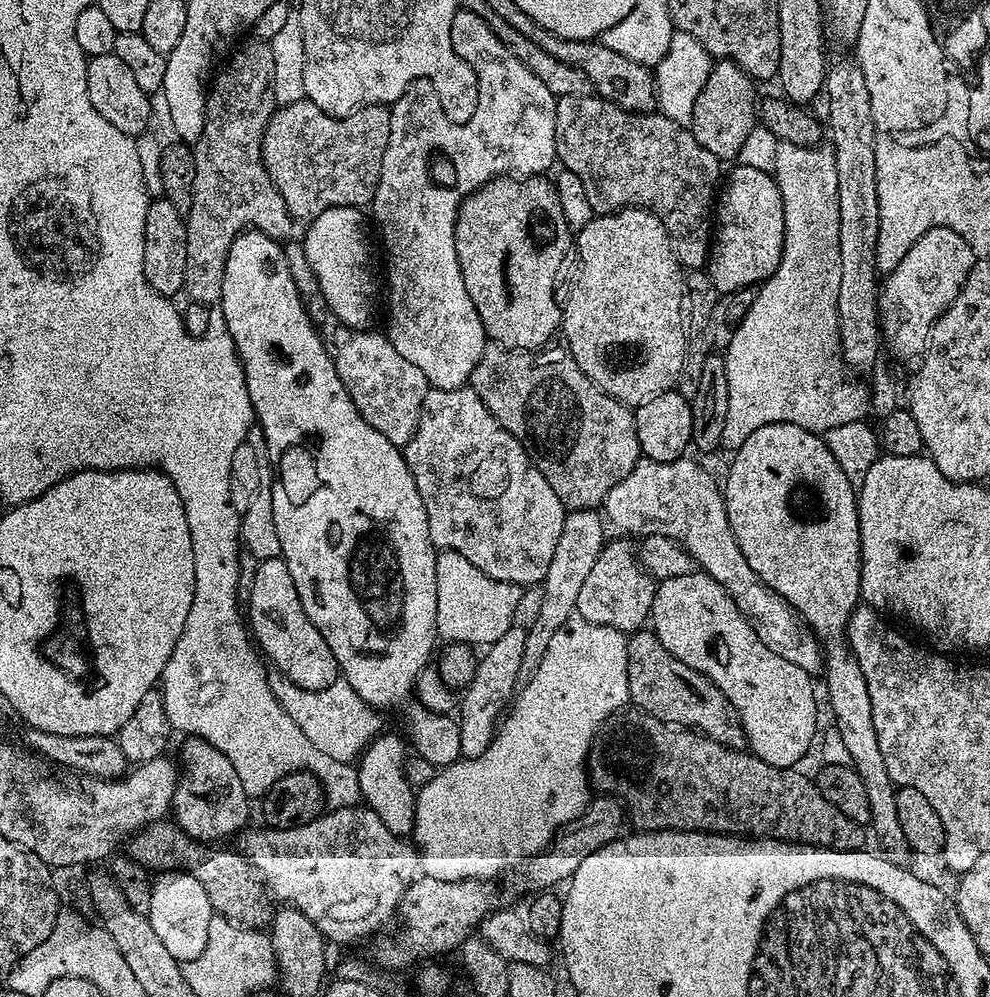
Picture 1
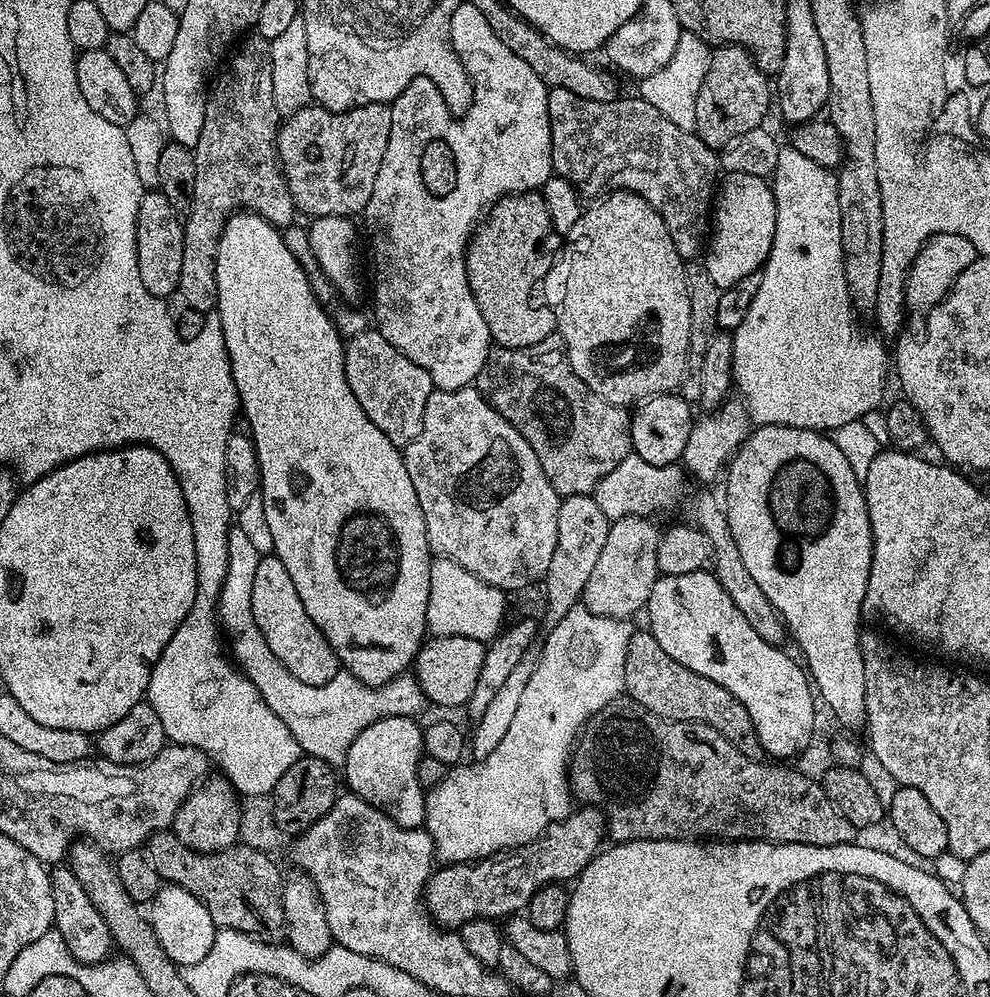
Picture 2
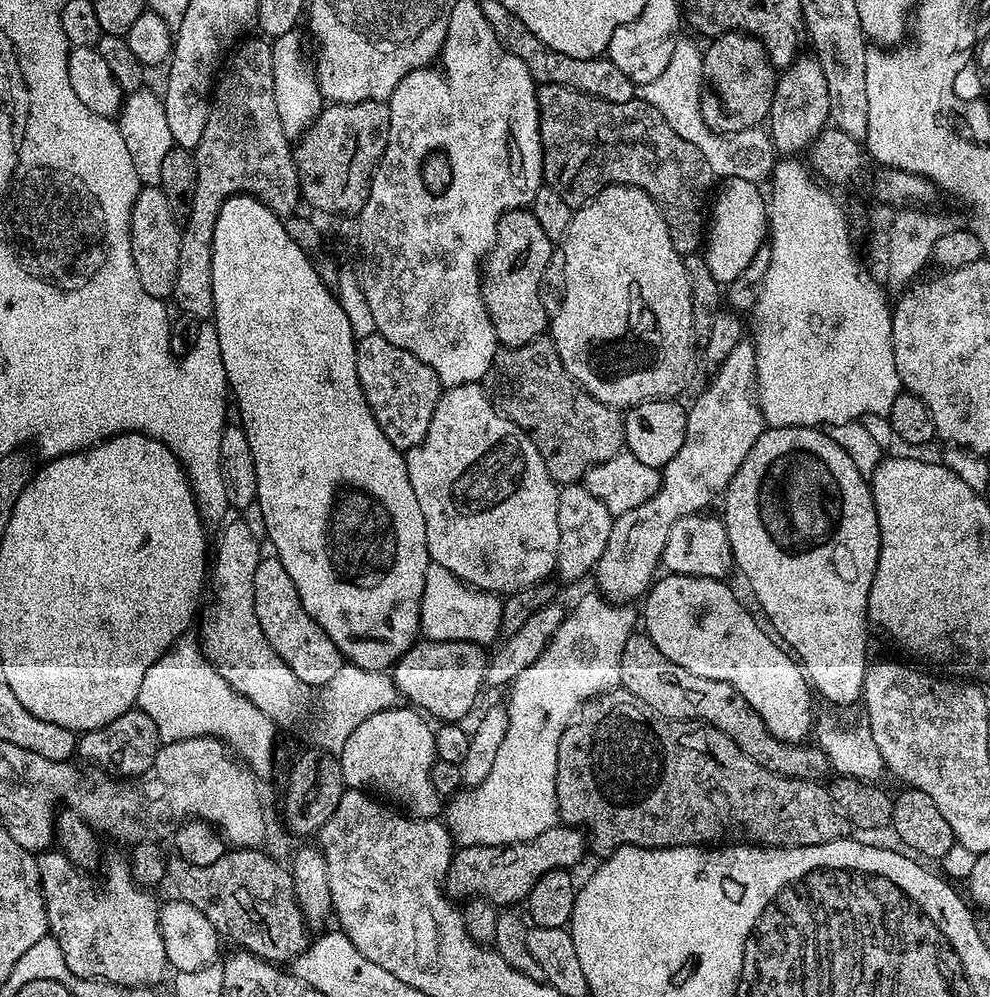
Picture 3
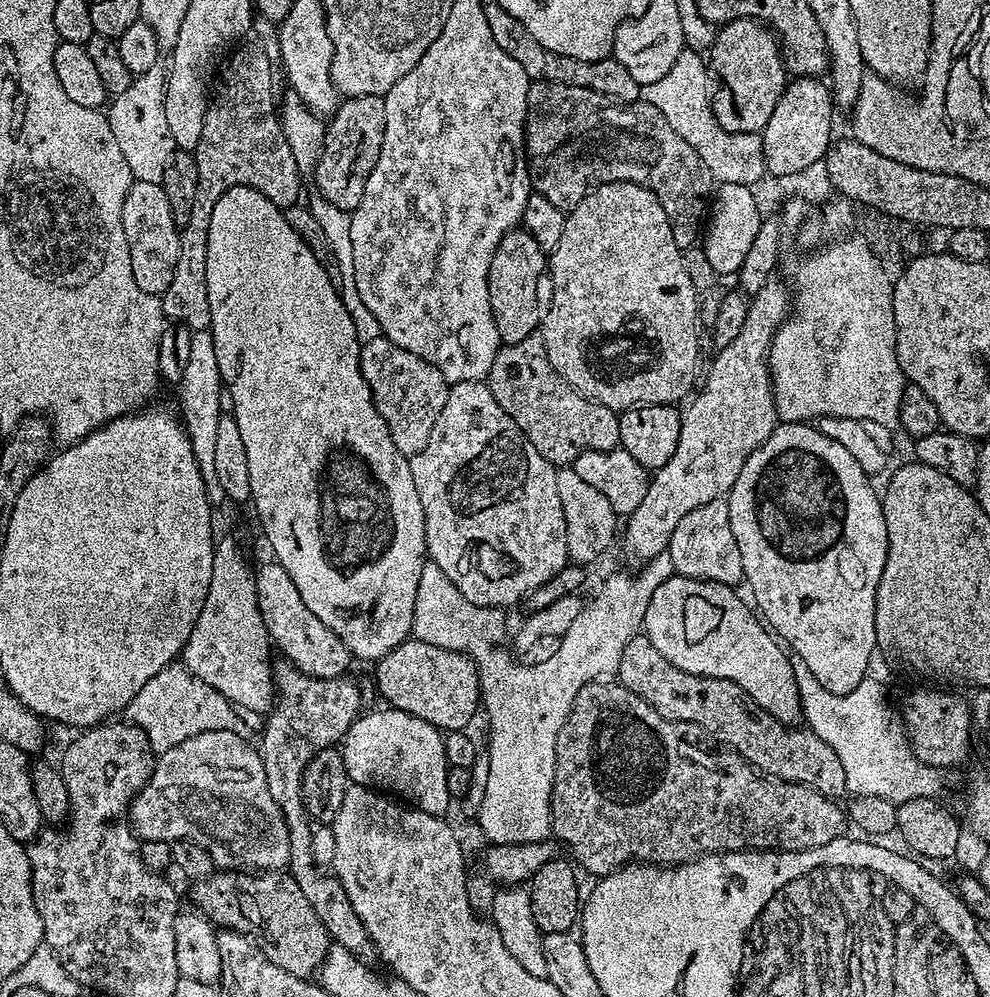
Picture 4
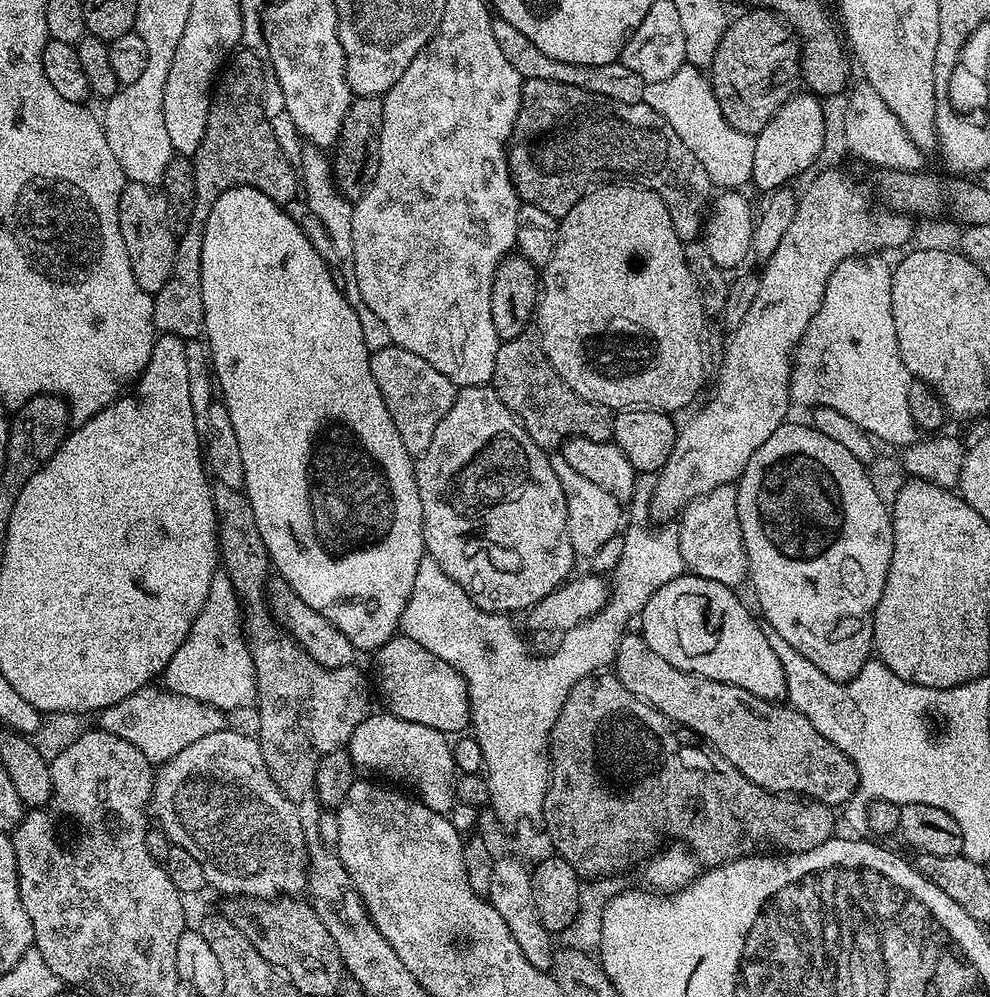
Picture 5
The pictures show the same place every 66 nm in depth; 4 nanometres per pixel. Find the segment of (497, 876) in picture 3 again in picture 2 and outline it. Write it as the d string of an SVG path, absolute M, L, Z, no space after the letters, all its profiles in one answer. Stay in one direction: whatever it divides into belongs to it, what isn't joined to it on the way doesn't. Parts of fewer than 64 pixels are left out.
M591 806L577 807L561 820L546 826L546 830L538 838L528 844L521 844L519 848L483 860L469 860L467 864L444 864L437 867L428 877L428 885L424 888L424 906L428 909L428 915L445 930L458 930L471 920L499 921L501 918L515 916L527 909L530 898L542 886L575 881L584 867L596 857L596 853L601 851L605 843L603 840L606 840L603 812Z

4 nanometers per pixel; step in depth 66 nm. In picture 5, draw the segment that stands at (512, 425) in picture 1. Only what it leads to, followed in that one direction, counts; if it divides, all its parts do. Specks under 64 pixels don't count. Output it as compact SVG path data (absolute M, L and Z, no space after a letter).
M525 334L501 343L494 362L491 387L539 448L559 449L571 436L590 438L590 442L612 440L613 409L583 400L577 392L570 390L550 366L535 335Z

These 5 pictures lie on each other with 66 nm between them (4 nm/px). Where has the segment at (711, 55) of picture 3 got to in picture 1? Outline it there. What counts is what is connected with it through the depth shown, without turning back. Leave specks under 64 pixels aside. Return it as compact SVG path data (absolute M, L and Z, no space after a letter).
M716 60L712 72L706 78L698 98L694 102L690 131L698 142L698 146L706 146L710 154L714 154L722 162L735 161L746 136L758 124L757 85L751 76L732 60Z

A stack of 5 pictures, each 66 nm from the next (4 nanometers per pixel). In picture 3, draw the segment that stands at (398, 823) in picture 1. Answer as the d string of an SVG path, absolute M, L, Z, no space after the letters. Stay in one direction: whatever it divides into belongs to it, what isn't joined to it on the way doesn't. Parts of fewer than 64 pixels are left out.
M397 706L390 710L382 710L378 714L370 714L370 718L366 718L366 722L360 723L358 730L354 730L354 734L350 734L350 738L346 738L346 746L342 746L342 750L338 754L345 785L357 792L369 794L384 792L385 801L399 806L413 820L437 819L442 812L442 797L432 781L432 767L436 765L438 759L436 734L433 725L430 726L427 722L429 723L412 706Z

